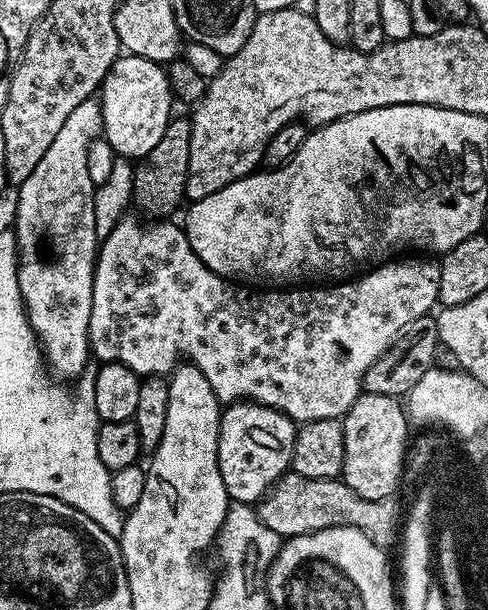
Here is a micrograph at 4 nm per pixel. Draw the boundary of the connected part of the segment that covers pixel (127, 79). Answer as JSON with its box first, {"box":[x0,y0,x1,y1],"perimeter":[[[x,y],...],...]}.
{"box":[99,53,173,161],"perimeter":[[[122,53],[111,65],[99,88],[99,102],[103,113],[101,126],[104,139],[118,156],[139,161],[163,138],[173,111],[173,91],[169,88],[169,75],[162,64]]]}

